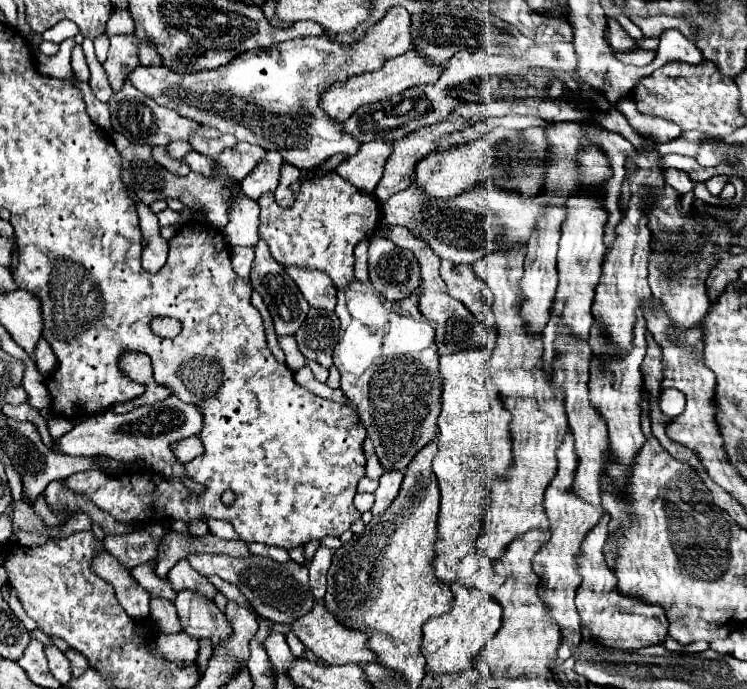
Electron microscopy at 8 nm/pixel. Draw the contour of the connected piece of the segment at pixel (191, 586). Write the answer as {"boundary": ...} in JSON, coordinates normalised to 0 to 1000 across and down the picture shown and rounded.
{"boundary":[[[241,813],[236,816],[236,821],[225,830],[225,842],[230,848],[230,853],[236,859],[244,859],[244,856],[257,856],[257,859],[268,859],[270,865],[276,865],[278,871],[286,871],[286,865],[292,862],[292,856],[286,853],[286,848],[265,833],[254,819],[252,813]]]}

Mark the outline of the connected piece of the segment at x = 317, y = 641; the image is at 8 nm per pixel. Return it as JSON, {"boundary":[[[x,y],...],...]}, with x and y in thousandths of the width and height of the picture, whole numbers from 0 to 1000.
{"boundary":[[[423,874],[418,880],[418,888],[412,894],[402,894],[402,900],[394,900],[388,906],[388,914],[404,929],[404,935],[418,943],[426,955],[431,955],[439,964],[469,964],[469,961],[501,961],[503,955],[498,946],[487,938],[490,935],[490,920],[479,914],[469,914],[450,903],[450,897],[434,882],[431,874]]]}

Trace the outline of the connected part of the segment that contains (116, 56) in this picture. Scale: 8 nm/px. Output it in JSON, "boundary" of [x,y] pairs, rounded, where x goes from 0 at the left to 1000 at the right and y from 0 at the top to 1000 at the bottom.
{"boundary":[[[161,49],[147,52],[147,75],[142,90],[137,93],[145,119],[153,134],[158,134],[166,122],[166,116],[174,110],[174,104],[185,96],[185,70],[182,70],[182,52],[179,49]]]}

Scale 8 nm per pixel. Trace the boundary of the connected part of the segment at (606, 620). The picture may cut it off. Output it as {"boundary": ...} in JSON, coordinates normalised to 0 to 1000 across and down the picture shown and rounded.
{"boundary":[[[806,749],[803,758],[787,772],[787,778],[776,792],[779,807],[774,819],[776,819],[779,848],[771,856],[771,885],[776,891],[779,906],[779,932],[795,932],[803,935],[806,940],[822,940],[833,946],[886,935],[894,920],[894,903],[889,885],[827,862],[825,836],[809,819],[809,804],[806,804],[806,792],[811,787],[811,766],[814,766],[814,749]]]}

